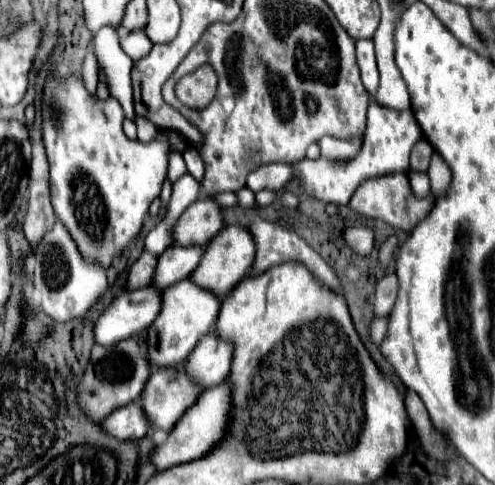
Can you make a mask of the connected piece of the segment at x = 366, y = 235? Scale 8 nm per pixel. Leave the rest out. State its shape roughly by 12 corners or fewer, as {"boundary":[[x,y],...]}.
{"boundary":[[349,227],[345,241],[357,253],[375,249],[375,233],[369,227]]}

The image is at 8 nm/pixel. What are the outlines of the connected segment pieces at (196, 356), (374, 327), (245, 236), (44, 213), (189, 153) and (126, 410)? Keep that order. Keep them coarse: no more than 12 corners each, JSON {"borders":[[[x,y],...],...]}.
{"borders":[[[203,335],[187,357],[187,371],[203,389],[231,371],[233,345]],[[387,317],[375,319],[369,325],[373,345],[381,345]],[[225,227],[205,249],[195,283],[227,295],[251,269],[247,227]],[[33,159],[23,233],[31,251],[55,223],[47,159]],[[193,147],[183,151],[189,175],[201,183],[205,175],[199,151]],[[139,401],[115,409],[101,425],[129,441],[145,437],[149,421]]]}

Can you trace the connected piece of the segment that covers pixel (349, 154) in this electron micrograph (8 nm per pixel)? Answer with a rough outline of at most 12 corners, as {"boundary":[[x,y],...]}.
{"boundary":[[323,137],[325,159],[347,161],[359,153],[363,139]]}

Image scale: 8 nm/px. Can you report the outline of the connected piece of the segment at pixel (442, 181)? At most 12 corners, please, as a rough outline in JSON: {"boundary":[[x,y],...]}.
{"boundary":[[439,153],[431,155],[427,175],[433,195],[447,189],[451,171]]}

